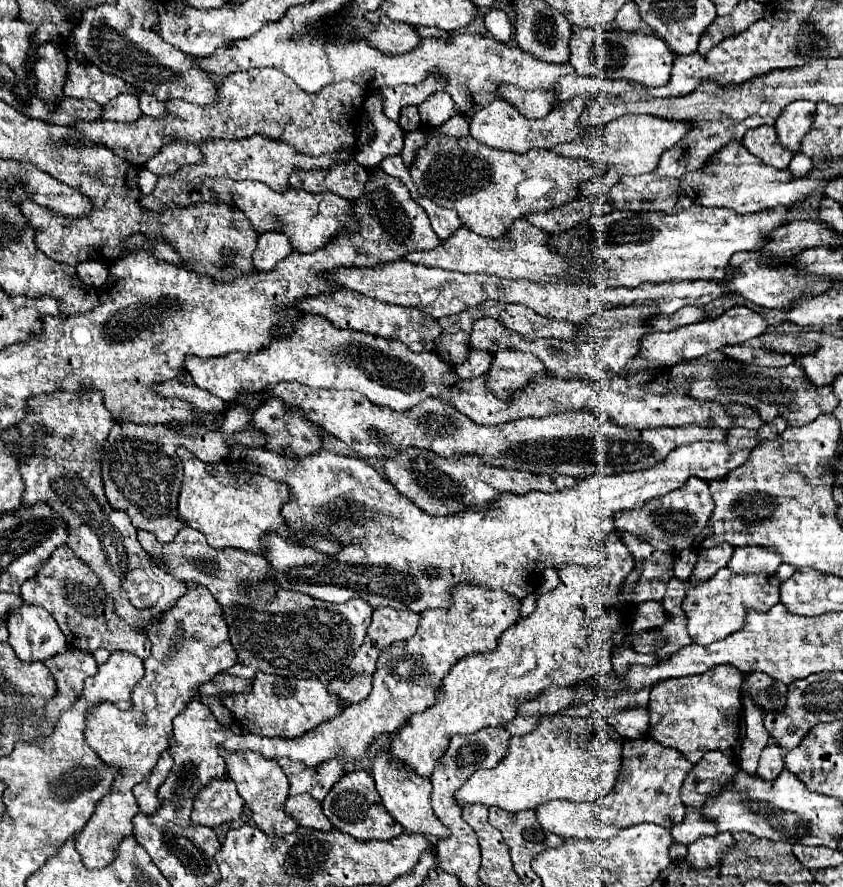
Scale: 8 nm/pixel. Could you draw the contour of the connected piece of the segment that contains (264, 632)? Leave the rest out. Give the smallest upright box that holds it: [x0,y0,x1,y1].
[154,526,372,680]

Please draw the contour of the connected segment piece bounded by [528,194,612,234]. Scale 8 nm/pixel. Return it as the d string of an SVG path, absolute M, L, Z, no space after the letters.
M602 194L602 196L590 196L590 198L576 198L548 212L534 212L532 216L528 216L528 222L554 234L554 232L566 232L568 228L574 228L590 220L592 216L600 216L608 212L612 212L610 198L608 194Z

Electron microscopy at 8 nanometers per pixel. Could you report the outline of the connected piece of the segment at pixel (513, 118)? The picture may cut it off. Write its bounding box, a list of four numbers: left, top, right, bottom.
[470,96,586,154]

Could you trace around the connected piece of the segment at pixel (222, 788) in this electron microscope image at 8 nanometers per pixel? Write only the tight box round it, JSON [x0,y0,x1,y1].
[192,778,244,826]

